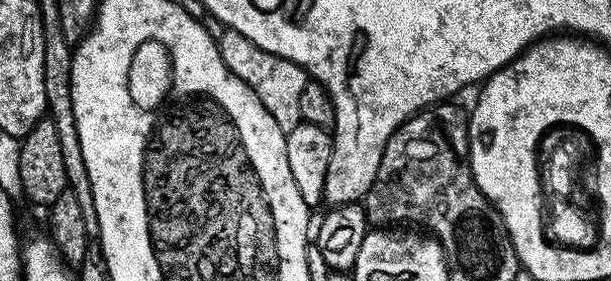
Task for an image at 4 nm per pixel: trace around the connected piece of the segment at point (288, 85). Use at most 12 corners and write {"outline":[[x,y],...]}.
{"outline":[[234,30],[223,64],[286,132],[300,124],[307,72]]}

